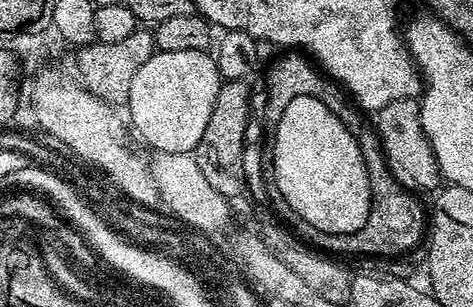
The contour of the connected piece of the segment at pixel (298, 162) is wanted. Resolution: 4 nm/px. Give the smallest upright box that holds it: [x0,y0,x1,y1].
[270,95,372,235]

